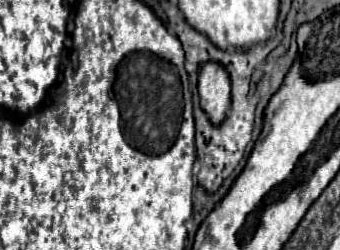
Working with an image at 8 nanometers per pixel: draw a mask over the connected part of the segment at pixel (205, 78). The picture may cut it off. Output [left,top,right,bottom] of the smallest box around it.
[198,62,230,124]

